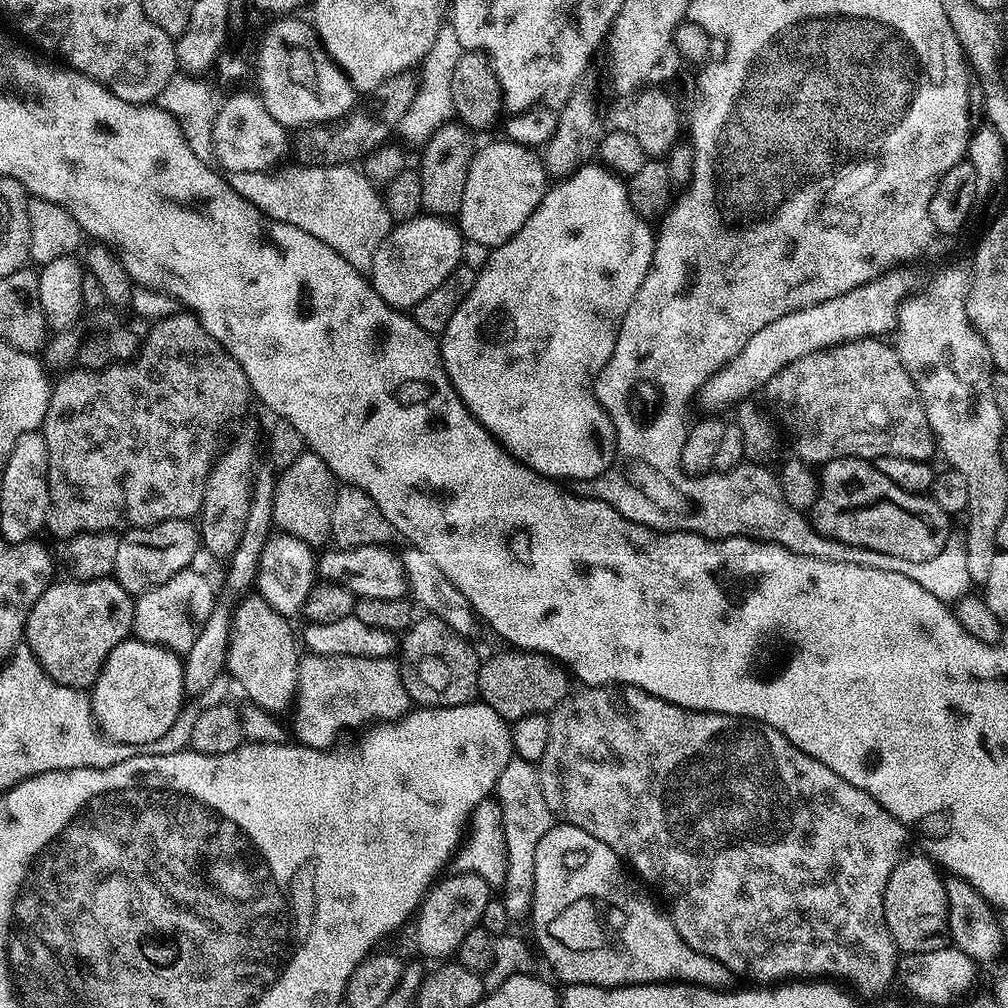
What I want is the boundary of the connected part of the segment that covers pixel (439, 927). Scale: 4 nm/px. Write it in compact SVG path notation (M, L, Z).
M457 872L437 879L420 901L418 915L414 920L417 946L428 956L451 957L458 950L458 946L462 946L462 938L466 938L466 934L470 934L470 930L479 925L488 899L489 884L473 872Z

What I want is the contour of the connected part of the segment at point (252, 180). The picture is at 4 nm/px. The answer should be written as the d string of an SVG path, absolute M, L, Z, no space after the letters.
M351 163L342 165L314 164L311 166L296 166L293 172L276 171L280 170L269 170L266 172L234 172L231 173L230 183L233 190L238 194L242 194L242 198L246 198L246 202L250 202L255 208L262 210L262 214L266 214L271 220L286 222L290 226L298 226L298 230L306 230L306 234L314 234L314 238L318 238L318 242L326 242L326 246L330 246L330 250L342 254L342 258L346 258L346 262L350 262L350 266L354 266L359 272L365 274L371 273L374 250L378 250L380 243L388 237L389 232L391 232L394 227L394 221L388 212L388 208L384 204L383 195L365 178L363 171L361 171L359 167L353 166Z

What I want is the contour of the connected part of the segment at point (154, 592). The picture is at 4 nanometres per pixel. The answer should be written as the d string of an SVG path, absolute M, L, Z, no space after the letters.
M195 567L183 568L181 572L174 574L174 578L135 597L132 622L135 639L147 644L156 644L159 648L167 648L169 652L177 654L186 653L190 646L194 646L194 638L198 638L206 618L210 618L218 603L218 597L212 593L211 582L196 571Z

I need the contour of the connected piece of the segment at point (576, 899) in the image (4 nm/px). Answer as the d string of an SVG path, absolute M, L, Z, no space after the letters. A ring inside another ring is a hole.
M556 822L553 823L552 828L546 834L542 835L541 841L538 842L538 848L535 850L534 888L530 921L532 920L532 932L536 935L536 942L534 941L535 947L538 949L539 955L541 957L544 955L548 959L549 966L556 971L557 978L555 977L555 979L564 984L589 984L590 986L598 986L599 988L626 988L630 984L666 984L669 982L679 982L681 984L701 984L703 988L727 989L731 985L728 983L733 983L734 980L732 971L726 966L722 966L722 962L718 962L706 954L698 954L698 950L686 946L682 934L678 934L678 930L674 926L671 915L663 907L660 909L628 877L627 871L629 872L629 869L626 867L625 861L621 860L614 850L610 850L610 846L606 846L606 842L598 842L598 838L594 838L594 834L586 834L586 830L578 830L578 826Z

